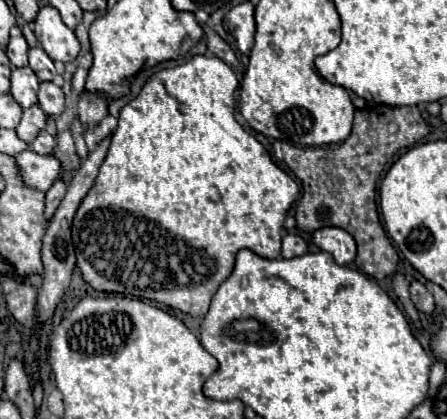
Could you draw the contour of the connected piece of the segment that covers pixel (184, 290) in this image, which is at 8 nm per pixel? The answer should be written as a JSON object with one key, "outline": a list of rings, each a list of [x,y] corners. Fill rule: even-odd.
{"outline":[[[196,56],[180,66],[154,72],[142,86],[140,94],[120,110],[118,128],[112,132],[110,148],[98,170],[98,178],[94,180],[94,186],[90,188],[86,198],[82,200],[82,204],[74,216],[74,224],[72,224],[72,242],[74,242],[76,258],[78,258],[76,264],[82,270],[84,280],[92,288],[162,302],[166,306],[178,308],[190,316],[204,316],[210,308],[210,300],[216,294],[218,286],[230,276],[238,250],[248,248],[248,250],[260,254],[262,258],[278,258],[280,256],[282,222],[292,205],[299,199],[300,187],[284,170],[280,170],[272,162],[266,148],[252,134],[248,134],[242,128],[242,124],[236,120],[236,116],[234,116],[236,88],[238,88],[238,78],[226,62],[222,62],[216,56]]]}

